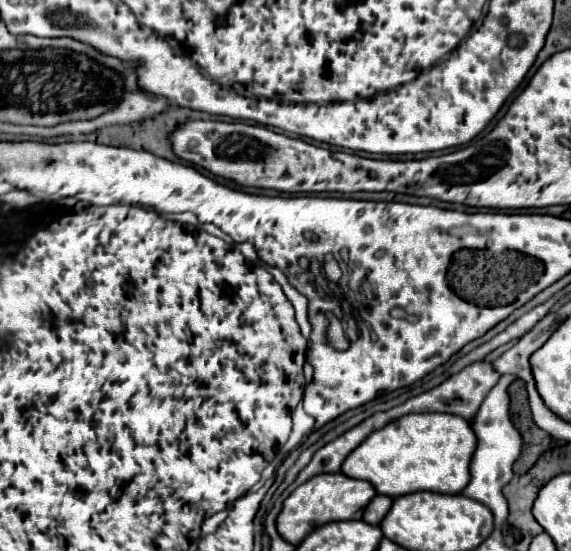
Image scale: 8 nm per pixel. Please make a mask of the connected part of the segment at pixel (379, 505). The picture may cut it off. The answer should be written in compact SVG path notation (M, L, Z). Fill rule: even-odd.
M375 495L369 505L365 507L365 513L363 513L363 521L365 523L371 523L371 525L379 525L379 521L385 517L385 513L389 511L393 499L391 497L385 497L385 495Z

